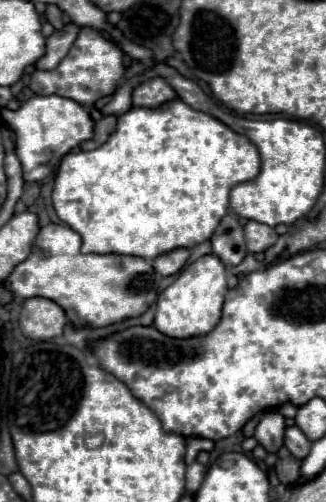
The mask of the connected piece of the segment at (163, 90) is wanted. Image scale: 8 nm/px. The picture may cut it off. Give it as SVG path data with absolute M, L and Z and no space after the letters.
M160 77L140 83L132 93L134 107L158 107L160 103L166 103L172 99L176 99L176 91L168 85L166 79L160 79Z

